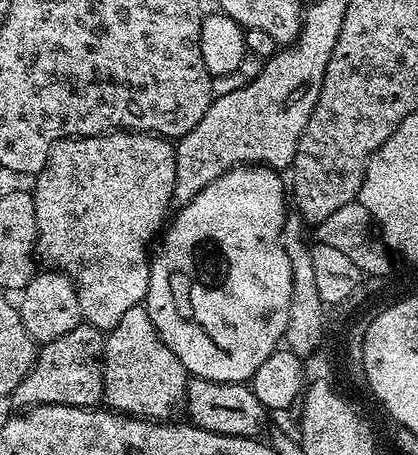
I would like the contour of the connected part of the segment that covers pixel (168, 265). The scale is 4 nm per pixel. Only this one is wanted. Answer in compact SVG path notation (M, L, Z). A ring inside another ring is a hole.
M241 165L234 168L233 171L228 171L222 177L210 181L210 185L206 185L206 189L202 189L198 193L198 197L194 197L177 210L180 212L177 213L176 220L174 220L174 215L174 218L167 224L166 230L159 240L159 243L161 242L160 248L158 248L158 243L154 254L151 256L148 264L150 269L150 285L148 286L148 297L146 300L146 306L150 313L150 321L154 321L154 329L158 329L162 341L171 349L174 357L178 357L178 361L182 361L182 365L189 376L205 379L206 381L248 383L254 372L258 369L258 365L262 365L262 361L266 361L266 357L270 357L270 353L274 353L281 346L284 334L288 328L288 322L290 321L292 270L290 269L290 261L286 257L282 242L284 238L284 216L286 214L286 208L284 208L286 183L285 180L284 183L280 180L280 175L281 172L279 170L271 167Z

